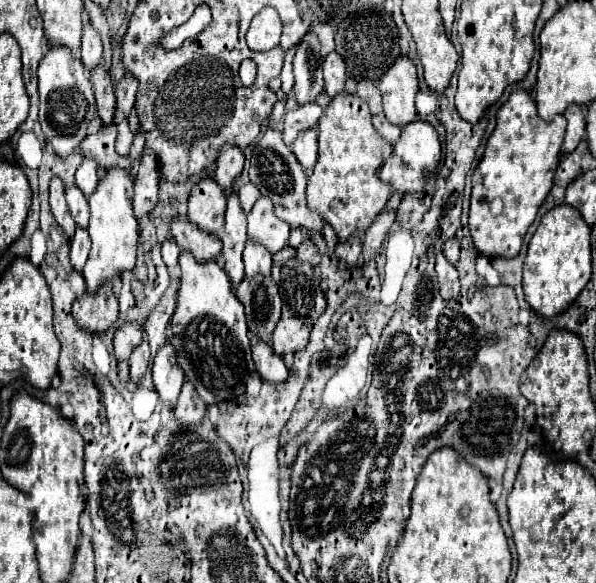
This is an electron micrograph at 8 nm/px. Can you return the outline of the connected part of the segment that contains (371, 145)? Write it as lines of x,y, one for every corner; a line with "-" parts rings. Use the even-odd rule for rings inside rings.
343,92
341,96
335,96
331,104
325,108
317,128
319,128
319,160
307,184
307,204
313,212
317,212
325,222
333,226
339,242
347,242
349,236
353,236
355,232
365,232
373,224
373,218
383,212
391,196
389,188
381,184
377,172
381,170
385,160
391,156
393,148
375,132
371,124
369,106
355,94

